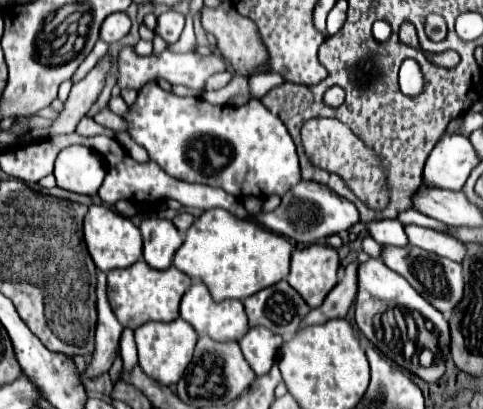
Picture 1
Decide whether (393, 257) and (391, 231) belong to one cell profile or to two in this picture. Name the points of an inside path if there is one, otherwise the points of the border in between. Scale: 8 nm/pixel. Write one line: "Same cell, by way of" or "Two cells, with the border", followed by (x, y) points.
Two cells, with the border (384, 246), (392, 245), (392, 247), (404, 248), (407, 247), (409, 244)

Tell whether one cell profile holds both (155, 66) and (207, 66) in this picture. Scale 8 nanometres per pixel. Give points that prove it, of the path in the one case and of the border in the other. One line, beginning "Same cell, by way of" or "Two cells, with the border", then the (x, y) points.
Same cell, by way of (181, 68)

